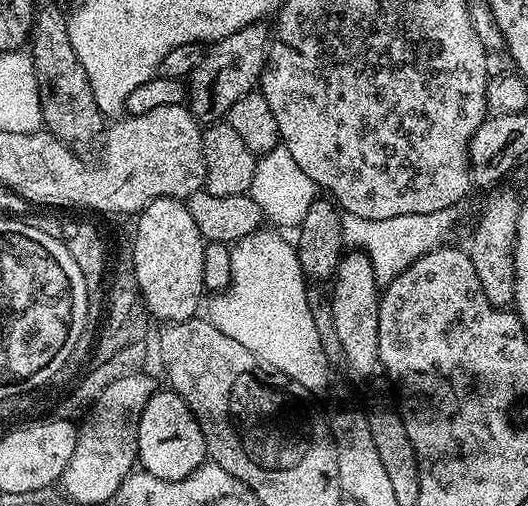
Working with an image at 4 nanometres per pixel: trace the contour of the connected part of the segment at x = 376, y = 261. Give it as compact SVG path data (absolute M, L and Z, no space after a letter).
M455 209L439 210L429 214L390 216L390 220L366 220L353 214L344 214L340 219L345 247L368 257L376 281L387 284L394 281L407 266L414 265L429 250L435 250L445 241L456 222Z

